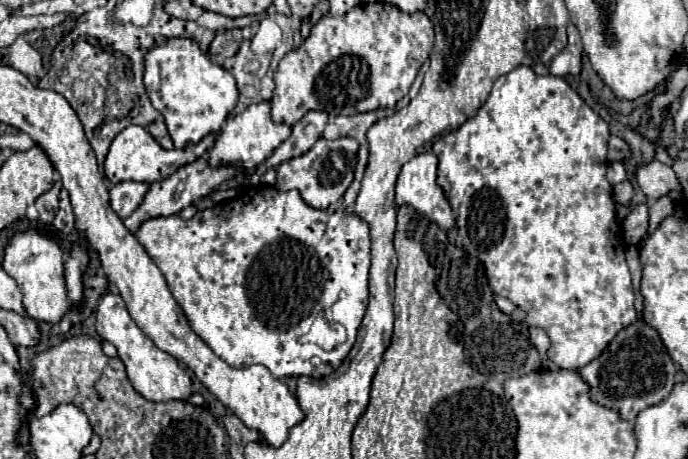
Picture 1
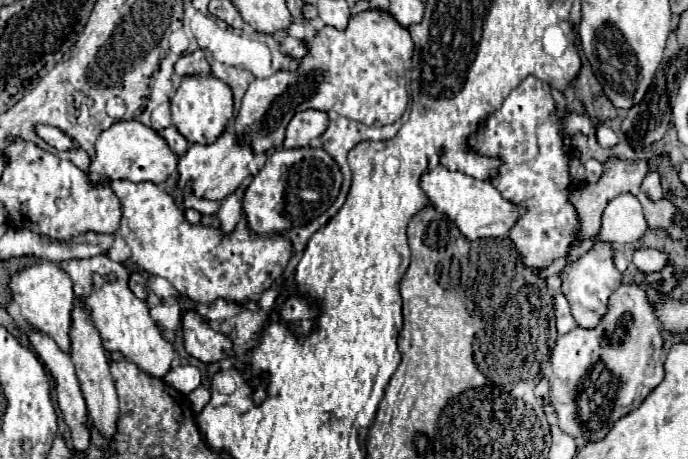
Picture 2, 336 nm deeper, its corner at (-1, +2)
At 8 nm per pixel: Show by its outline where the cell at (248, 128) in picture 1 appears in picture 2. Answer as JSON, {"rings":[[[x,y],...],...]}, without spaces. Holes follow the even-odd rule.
{"rings":[[[224,131],[210,145],[190,145],[186,155],[180,157],[178,161],[180,183],[188,187],[196,197],[226,199],[250,175],[248,163],[252,161],[252,155],[254,155],[252,147],[244,139],[240,139],[240,135],[236,135],[234,131]]]}

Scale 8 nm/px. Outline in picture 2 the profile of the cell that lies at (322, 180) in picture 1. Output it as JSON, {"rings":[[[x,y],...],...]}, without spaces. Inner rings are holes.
{"rings":[[[280,149],[268,155],[266,165],[244,191],[244,215],[248,227],[258,233],[278,233],[300,227],[322,215],[338,197],[342,175],[338,163],[322,149]]]}

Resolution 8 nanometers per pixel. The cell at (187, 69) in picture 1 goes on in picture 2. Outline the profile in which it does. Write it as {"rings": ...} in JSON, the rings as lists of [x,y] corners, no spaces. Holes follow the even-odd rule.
{"rings":[[[212,73],[186,75],[172,97],[172,123],[190,143],[208,145],[214,143],[230,123],[234,111],[232,103],[232,91],[222,79],[216,79]]]}

